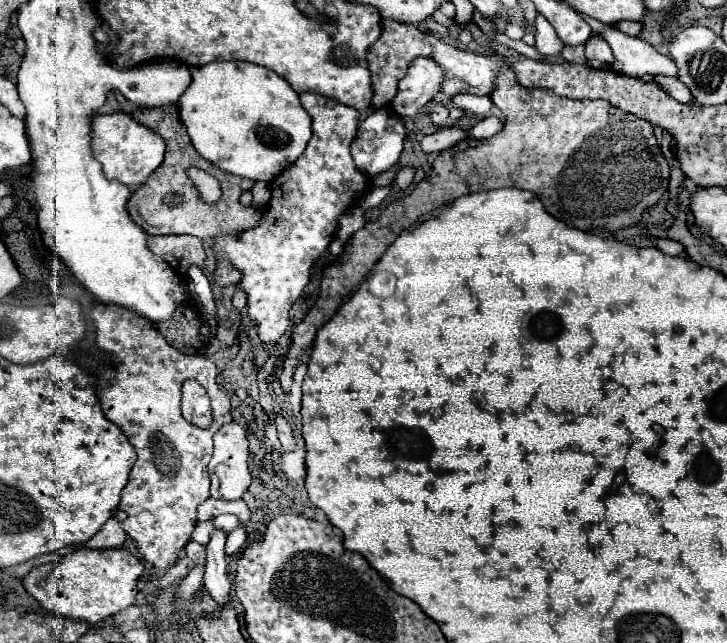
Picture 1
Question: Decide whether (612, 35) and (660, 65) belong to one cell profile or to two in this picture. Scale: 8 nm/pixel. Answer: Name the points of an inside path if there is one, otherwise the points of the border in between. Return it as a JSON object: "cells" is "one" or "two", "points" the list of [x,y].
{"cells":"one","points":[[636,61]]}

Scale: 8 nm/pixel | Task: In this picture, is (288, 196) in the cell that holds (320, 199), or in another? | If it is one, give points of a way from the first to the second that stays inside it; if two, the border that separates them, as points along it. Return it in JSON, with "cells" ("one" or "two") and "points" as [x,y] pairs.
{"cells":"one","points":[[310,201]]}

